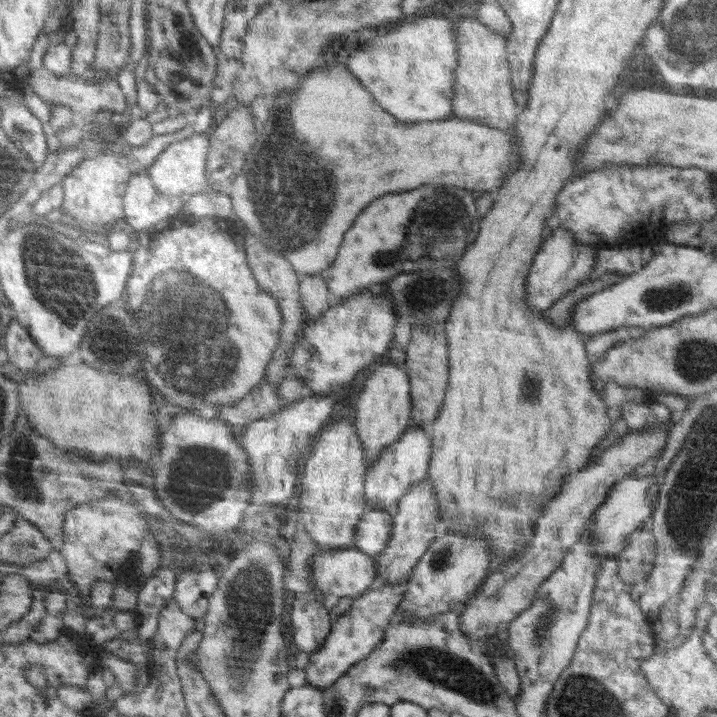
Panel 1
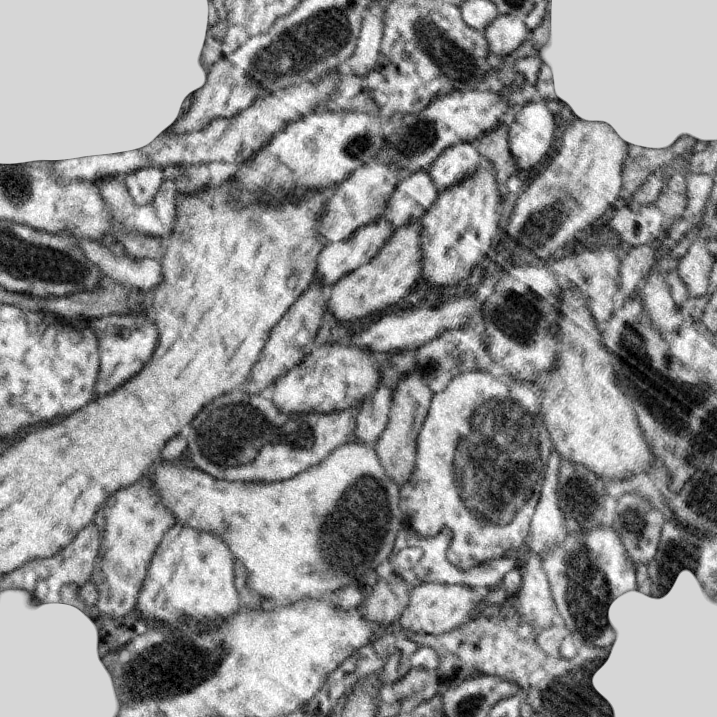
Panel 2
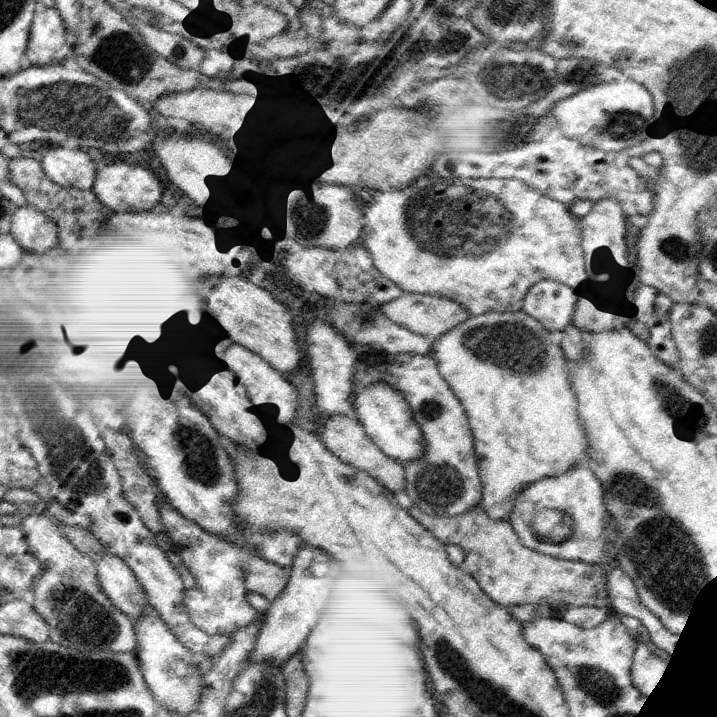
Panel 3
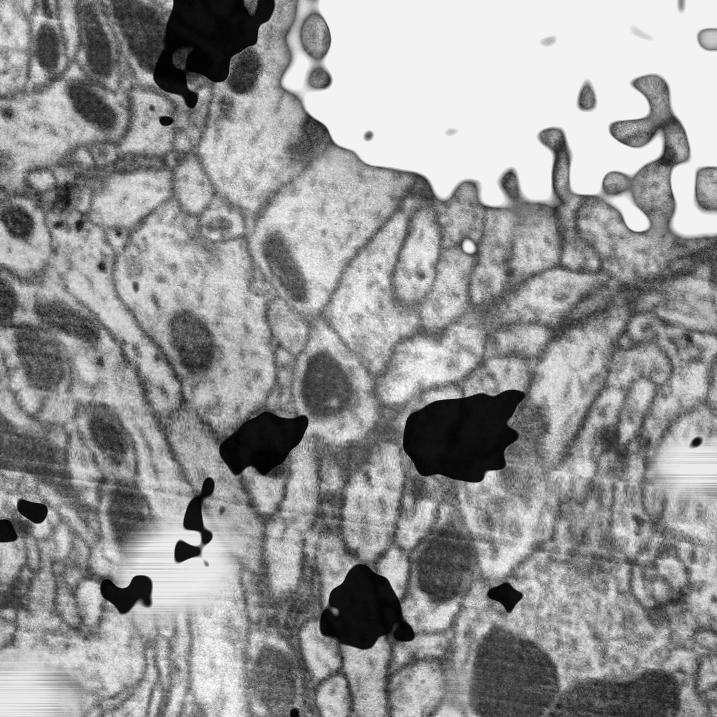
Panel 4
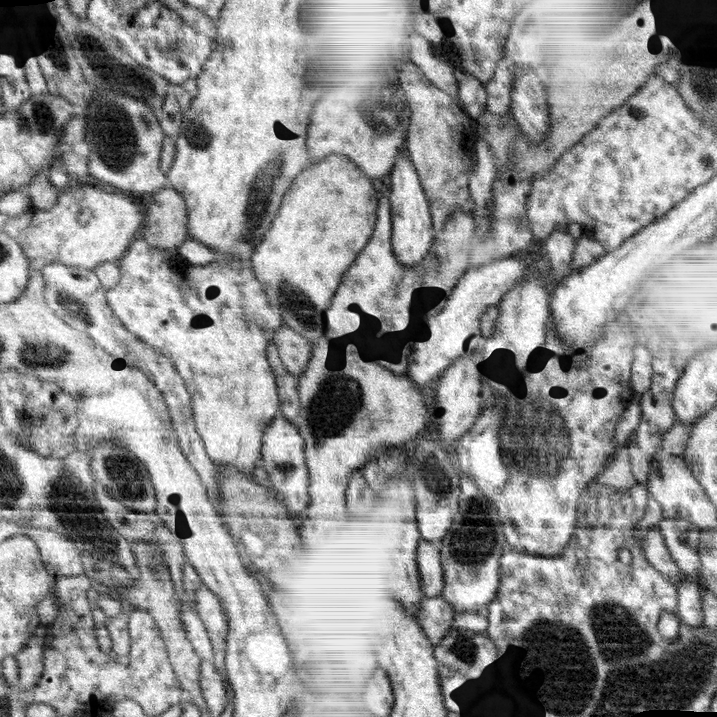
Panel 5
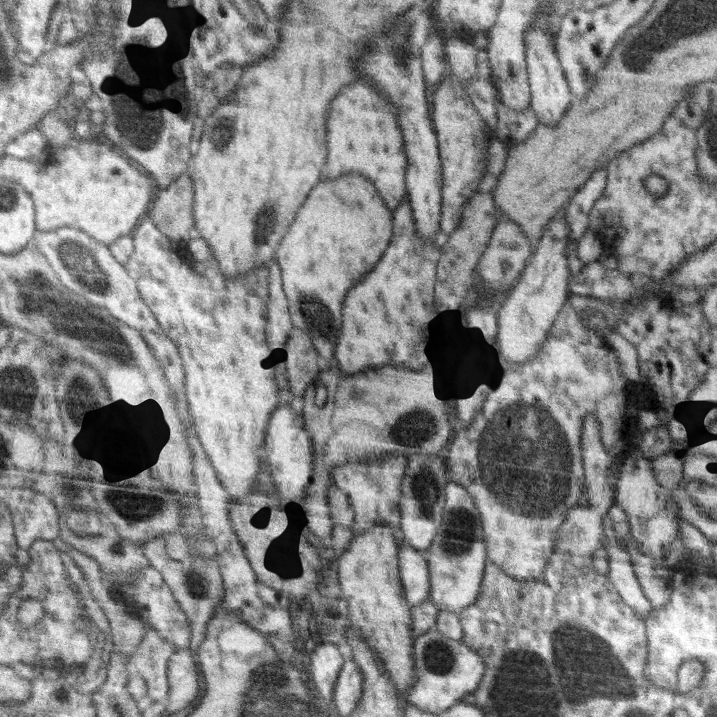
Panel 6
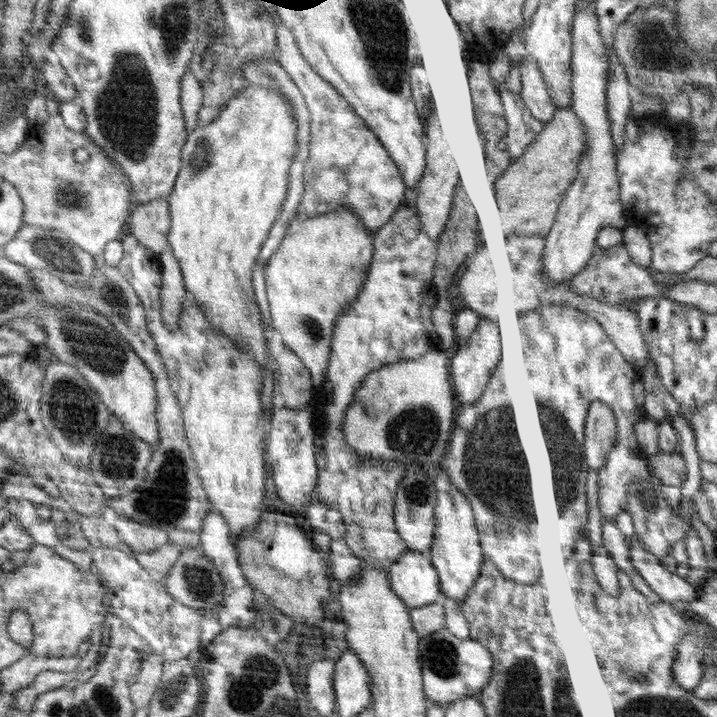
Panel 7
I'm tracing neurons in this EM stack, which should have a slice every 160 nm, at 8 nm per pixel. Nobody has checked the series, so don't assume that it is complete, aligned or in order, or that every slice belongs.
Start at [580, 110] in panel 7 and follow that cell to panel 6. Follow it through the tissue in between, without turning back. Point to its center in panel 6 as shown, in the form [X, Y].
[530, 309]

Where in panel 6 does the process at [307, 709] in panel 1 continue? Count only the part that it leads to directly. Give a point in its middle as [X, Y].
[351, 684]

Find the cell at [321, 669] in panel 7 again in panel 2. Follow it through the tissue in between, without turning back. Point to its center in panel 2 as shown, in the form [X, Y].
[530, 134]

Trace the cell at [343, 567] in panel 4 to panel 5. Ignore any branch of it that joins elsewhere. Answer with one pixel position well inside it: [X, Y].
[403, 650]

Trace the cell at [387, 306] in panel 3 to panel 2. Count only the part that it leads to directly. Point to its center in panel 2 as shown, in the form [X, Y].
[395, 448]

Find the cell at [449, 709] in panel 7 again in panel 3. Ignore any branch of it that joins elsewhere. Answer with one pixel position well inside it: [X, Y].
[2, 253]

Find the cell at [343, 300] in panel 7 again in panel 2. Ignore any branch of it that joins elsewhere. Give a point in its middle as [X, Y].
[306, 536]

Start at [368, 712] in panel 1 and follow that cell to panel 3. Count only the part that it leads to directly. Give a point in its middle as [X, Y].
[34, 232]

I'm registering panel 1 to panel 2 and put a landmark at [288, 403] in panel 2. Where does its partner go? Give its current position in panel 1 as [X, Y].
[399, 286]

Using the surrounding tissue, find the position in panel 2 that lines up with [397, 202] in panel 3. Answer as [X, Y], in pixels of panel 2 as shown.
[514, 397]

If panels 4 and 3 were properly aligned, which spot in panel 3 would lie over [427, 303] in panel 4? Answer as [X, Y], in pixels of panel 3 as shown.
[375, 445]

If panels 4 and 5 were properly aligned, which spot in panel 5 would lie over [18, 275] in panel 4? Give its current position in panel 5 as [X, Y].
[10, 316]

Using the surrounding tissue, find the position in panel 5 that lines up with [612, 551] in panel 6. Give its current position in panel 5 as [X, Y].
[633, 519]

